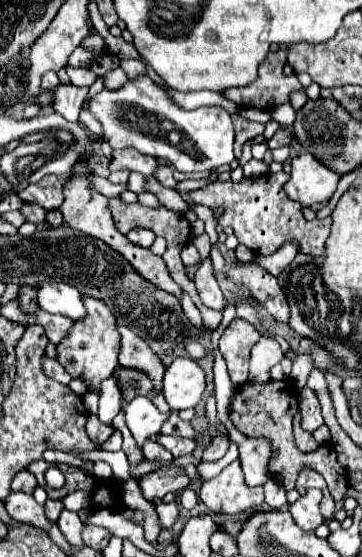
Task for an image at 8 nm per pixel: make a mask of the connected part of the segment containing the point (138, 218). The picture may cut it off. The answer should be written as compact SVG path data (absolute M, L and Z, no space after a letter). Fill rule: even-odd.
M111 198L111 200L109 200L109 208L111 208L111 214L113 214L115 226L117 226L117 230L119 230L121 234L127 234L127 232L133 230L133 228L149 228L149 230L153 230L157 236L165 236L165 238L167 238L167 250L165 250L165 254L163 254L163 260L165 260L165 264L167 264L167 270L169 270L171 278L175 278L175 282L191 296L191 300L195 302L197 308L203 308L203 302L201 302L201 298L199 298L199 294L197 294L197 290L195 290L195 282L185 274L185 266L181 264L181 258L179 258L181 248L183 248L183 246L189 242L189 238L191 238L191 224L185 220L185 216L183 216L183 214L177 214L177 212L173 212L173 210L168 210L164 206L150 208L141 206L139 202L135 202L135 204L125 204L125 202L119 200L119 198Z

